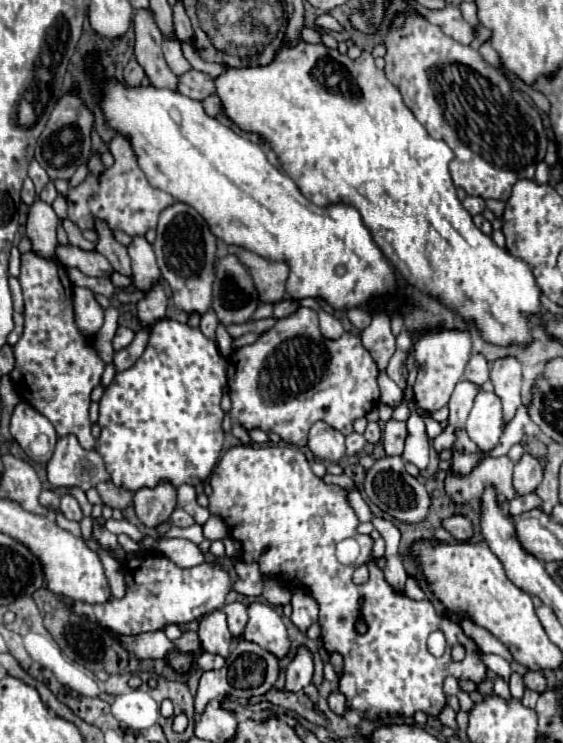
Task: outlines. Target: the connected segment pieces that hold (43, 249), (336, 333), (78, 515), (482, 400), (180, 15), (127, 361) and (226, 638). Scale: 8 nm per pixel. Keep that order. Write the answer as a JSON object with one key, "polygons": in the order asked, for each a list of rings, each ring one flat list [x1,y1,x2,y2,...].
{"polygons":[[[34,201,34,205,28,211,28,223,26,233,32,241,32,251,42,257,56,257,54,245,56,245,56,225,58,217,52,209,52,205,44,201]],[[302,299,302,301,300,301,300,305,310,307,310,309,314,309,318,313,320,330,322,331,322,335,324,335,324,337,338,339,338,337,344,333,342,323,340,323,336,317,332,317,332,315,326,313,320,305,314,301,314,299]],[[62,495,60,511,64,513,66,519,74,519,74,521,80,521,82,519,82,509,80,509,78,501,72,495]],[[480,391,474,399,474,407,466,421,466,431,470,439,482,451,490,451,498,443,504,429,506,429,506,421,504,421,500,397,496,393]],[[176,1,176,5,172,7,172,13,174,13,174,33,180,41,186,41,190,43,194,39,194,33,192,33,192,27,190,27,190,19,184,11,184,5,182,1]],[[138,331,136,333,136,337,134,337,134,341,126,347,126,349,122,349,122,351,118,351,116,355,114,355,114,365,116,365,116,369,118,371,124,371,124,369,128,369,130,365,134,365,134,361,144,353,144,349,146,349,146,343,148,343,148,331]],[[216,609,212,613,208,613,202,621,200,621,200,629,198,629,200,641,202,641,202,649,208,653,216,653,222,657,228,657,230,653,230,645,232,645,232,633,228,629,226,623,226,613]]]}

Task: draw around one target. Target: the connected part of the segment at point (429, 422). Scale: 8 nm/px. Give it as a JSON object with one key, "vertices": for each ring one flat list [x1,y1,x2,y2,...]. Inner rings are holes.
{"vertices":[[416,403,416,409,420,411,420,415,424,417,424,423,426,423,426,433,428,433,428,437,430,439,434,439,434,437,438,437,440,433,442,433,442,425,440,423,436,423,434,419,430,419,430,417,426,417,426,413,422,411,422,409]]}

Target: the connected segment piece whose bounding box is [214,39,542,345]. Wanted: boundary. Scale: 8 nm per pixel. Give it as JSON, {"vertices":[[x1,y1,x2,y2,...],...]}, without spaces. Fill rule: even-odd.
{"vertices":[[300,39,296,45,290,45,290,41,284,41,268,65,228,67,226,73,214,79,214,85,224,117,238,129,260,135,274,149,280,165,306,199,314,205,346,203,360,211,380,251,410,285,438,297,446,307,472,321,482,329,486,341,494,341,496,345,524,345,530,341,534,321,522,313,542,313,538,301,540,289,532,271,524,261,496,247,472,223,472,215,456,197,456,187,448,171,454,153,444,141,430,137,424,125,416,121,404,105,400,91,374,65,370,53,362,53,354,61,322,43,314,45]]}

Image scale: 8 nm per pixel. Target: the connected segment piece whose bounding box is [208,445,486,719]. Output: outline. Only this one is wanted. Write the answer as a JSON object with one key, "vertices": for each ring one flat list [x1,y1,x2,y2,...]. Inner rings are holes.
{"vertices":[[236,445,228,449,220,463,216,465,210,477,210,513,220,515,228,525,228,535,242,543,242,561,258,561,262,565,262,573,278,577,282,583,290,583,286,587,304,587,320,605,320,629,322,641,328,653,338,651,344,657,344,671,340,677,340,691,346,695,346,703,350,709,358,711,364,719,374,719,380,711,386,713,400,713,400,715,414,715,416,711,424,711,426,715,438,715,442,705,446,705,446,695,442,693,442,681,452,675,456,679,470,679,480,683,484,679,486,667,478,657,478,647,470,641,454,621,438,621,438,611,434,605,424,601,410,601,404,593,396,593,386,581,382,569,370,561,372,537,360,535,356,531,358,517,346,501,346,491,336,485,326,485,320,477,316,477,306,461,304,453,298,447,264,447,264,445],[342,539,356,539,360,545,360,555,356,559,356,567,368,565,370,577,366,583,356,585,352,581,352,573,356,567,346,567,336,559,336,545],[364,595,364,607,358,605,358,597],[358,611,364,613,368,631,366,635,358,635,354,631,354,623],[440,629,446,637,446,651,442,657,434,657,428,647,426,639,432,631],[464,645,466,657,462,661,452,659,452,647]]}

